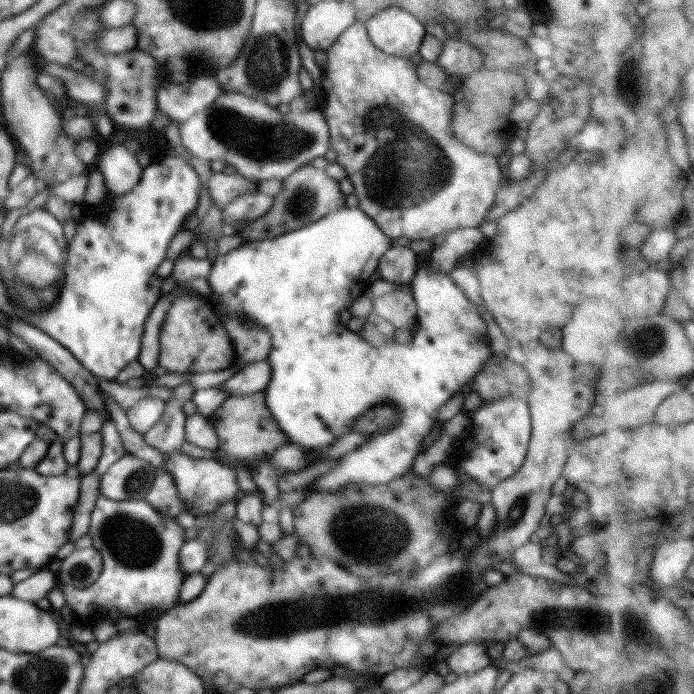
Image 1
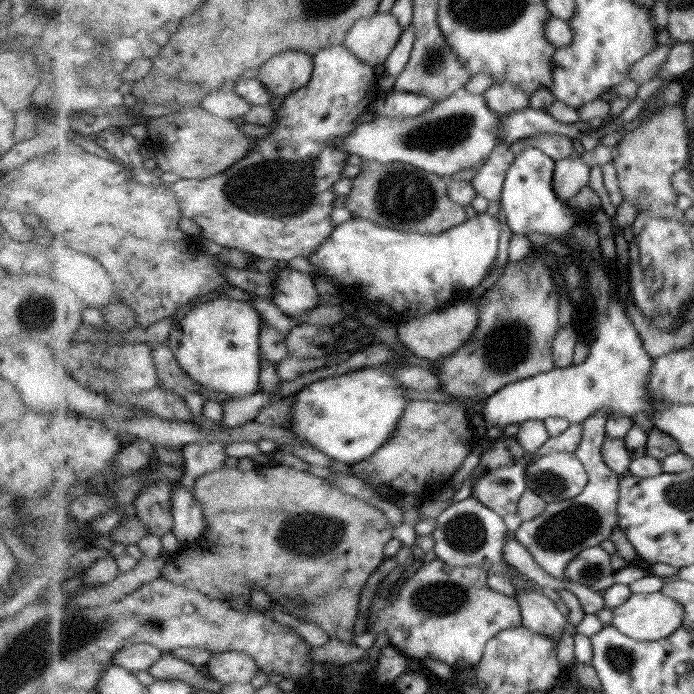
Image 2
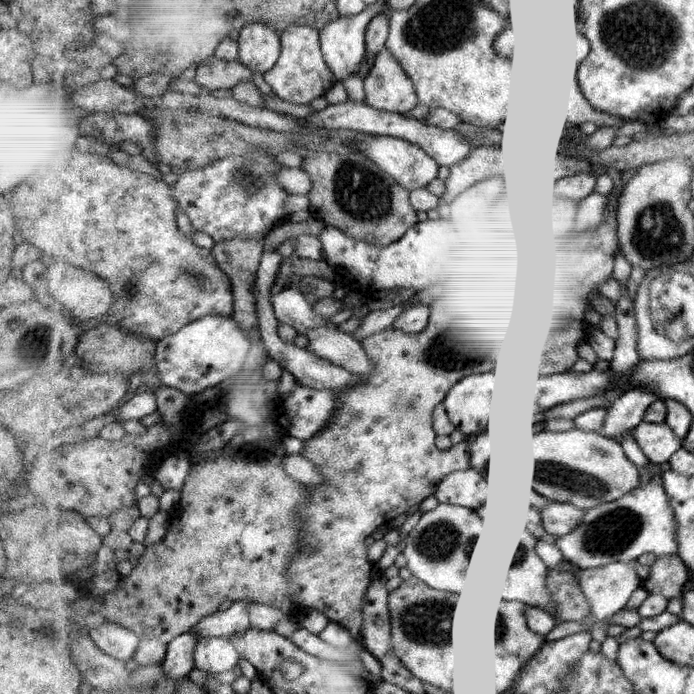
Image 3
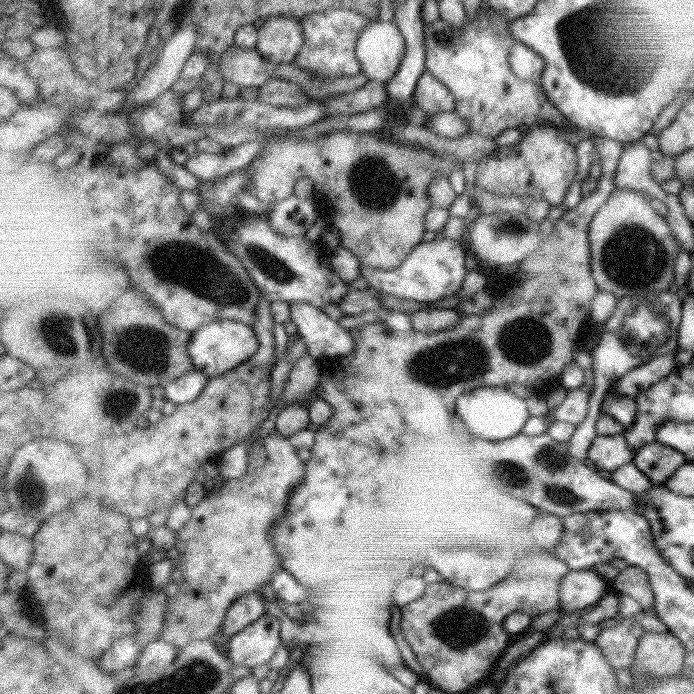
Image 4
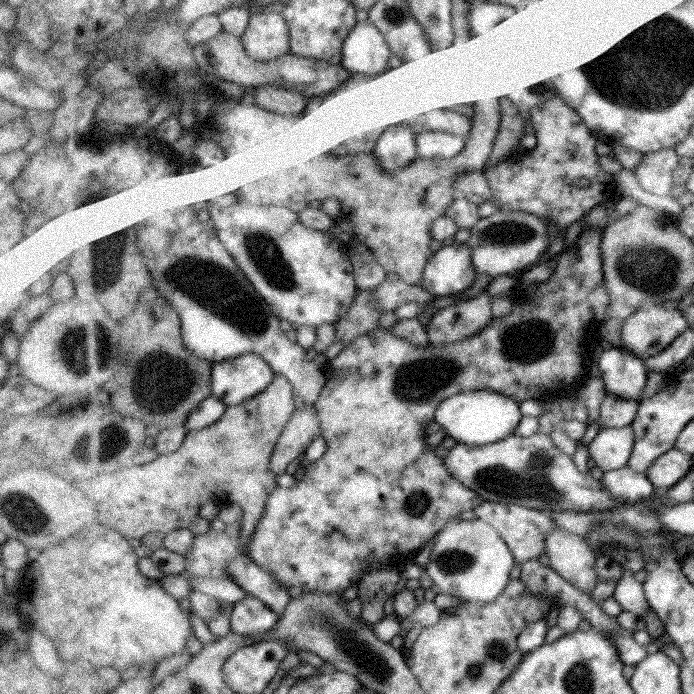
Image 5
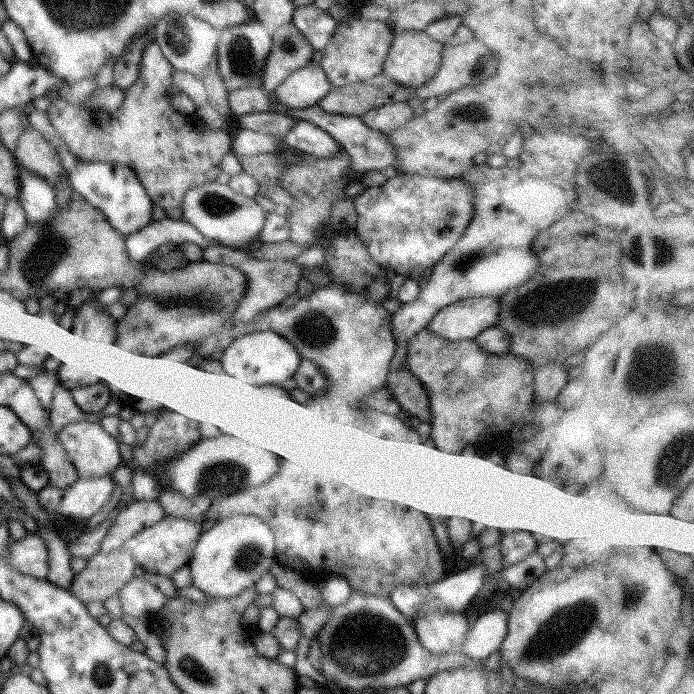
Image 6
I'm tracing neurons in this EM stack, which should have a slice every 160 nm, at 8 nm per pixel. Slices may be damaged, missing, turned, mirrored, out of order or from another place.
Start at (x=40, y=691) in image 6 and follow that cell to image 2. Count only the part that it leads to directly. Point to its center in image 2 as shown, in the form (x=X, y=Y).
(x=652, y=616)

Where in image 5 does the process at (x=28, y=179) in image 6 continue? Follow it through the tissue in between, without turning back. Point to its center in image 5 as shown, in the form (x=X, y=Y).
(x=693, y=218)

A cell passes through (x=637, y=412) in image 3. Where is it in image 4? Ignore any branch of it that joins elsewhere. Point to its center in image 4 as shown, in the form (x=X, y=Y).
(x=630, y=386)

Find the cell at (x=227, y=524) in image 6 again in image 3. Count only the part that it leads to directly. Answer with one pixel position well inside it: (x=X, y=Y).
(x=450, y=547)

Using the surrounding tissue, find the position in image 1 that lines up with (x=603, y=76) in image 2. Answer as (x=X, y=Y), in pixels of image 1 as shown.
(x=95, y=68)

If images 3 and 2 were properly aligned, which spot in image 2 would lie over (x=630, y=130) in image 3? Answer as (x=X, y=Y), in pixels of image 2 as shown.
(x=609, y=114)

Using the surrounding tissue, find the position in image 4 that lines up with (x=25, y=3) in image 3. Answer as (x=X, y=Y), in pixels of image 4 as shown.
(x=76, y=13)

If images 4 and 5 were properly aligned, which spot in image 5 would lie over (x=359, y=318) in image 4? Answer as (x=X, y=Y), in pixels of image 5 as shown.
(x=370, y=328)

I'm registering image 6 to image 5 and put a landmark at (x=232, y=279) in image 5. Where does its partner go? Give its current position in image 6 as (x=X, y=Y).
(x=479, y=229)

